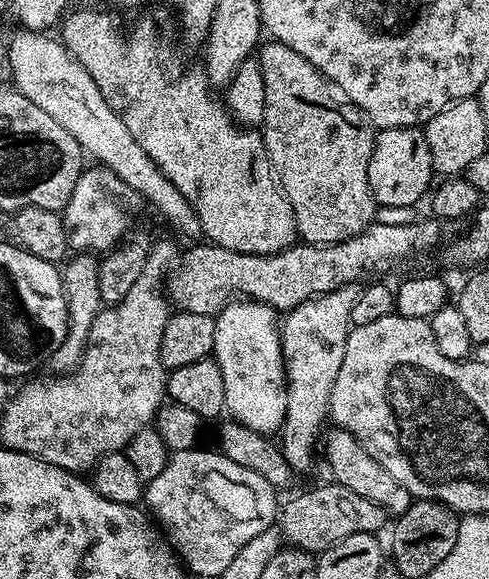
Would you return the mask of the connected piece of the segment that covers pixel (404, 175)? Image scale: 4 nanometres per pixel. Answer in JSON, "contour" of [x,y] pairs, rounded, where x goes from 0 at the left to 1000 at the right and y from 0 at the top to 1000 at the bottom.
{"contour":[[[785,219],[769,231],[763,271],[755,271],[755,326],[773,356],[851,356],[883,321],[881,302],[877,244],[869,244],[863,223]]]}

